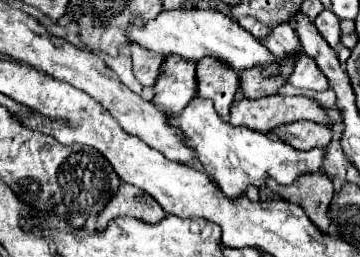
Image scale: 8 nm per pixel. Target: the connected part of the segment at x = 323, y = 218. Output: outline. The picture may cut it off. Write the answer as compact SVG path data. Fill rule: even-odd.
M307 174L299 176L295 184L275 184L275 180L267 180L267 186L283 200L291 200L299 204L305 214L313 220L315 226L319 226L321 232L329 230L329 218L327 208L335 194L335 184L327 174Z

